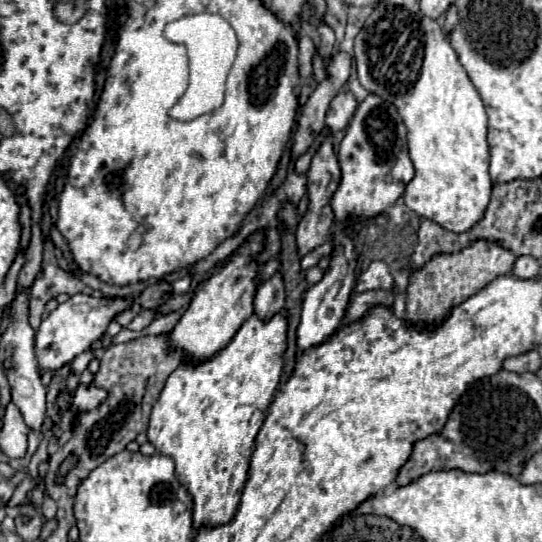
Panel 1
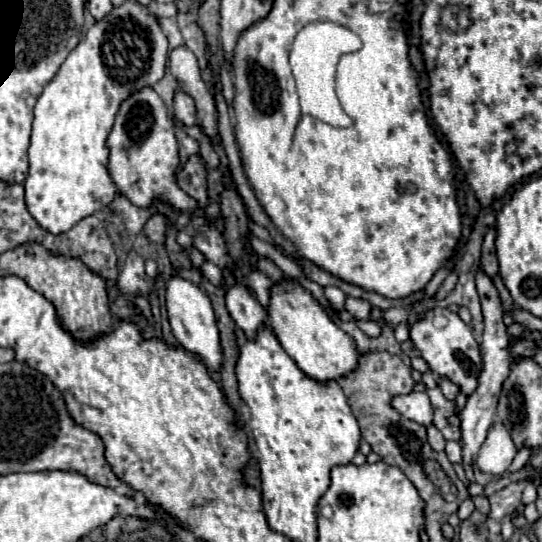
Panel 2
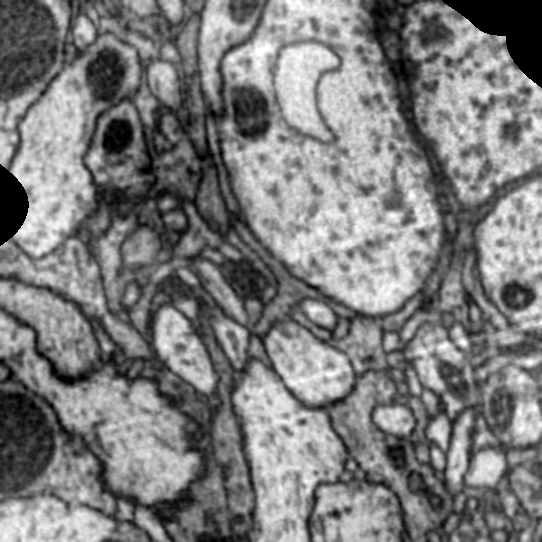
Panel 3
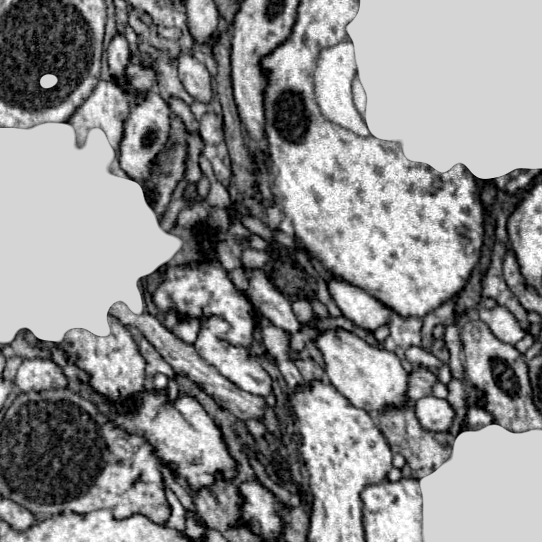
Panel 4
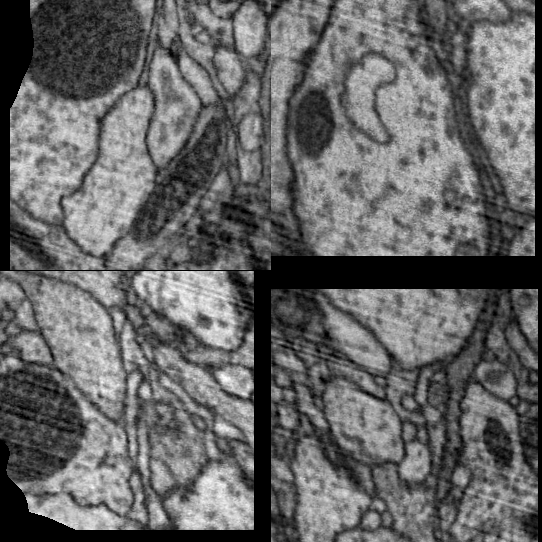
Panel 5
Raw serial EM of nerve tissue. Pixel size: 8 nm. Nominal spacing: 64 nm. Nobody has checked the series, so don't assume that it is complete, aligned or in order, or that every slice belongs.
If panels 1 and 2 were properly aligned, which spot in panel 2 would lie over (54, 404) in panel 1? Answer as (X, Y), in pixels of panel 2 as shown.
(455, 416)

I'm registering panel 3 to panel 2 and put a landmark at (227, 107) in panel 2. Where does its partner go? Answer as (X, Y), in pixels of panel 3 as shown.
(207, 125)

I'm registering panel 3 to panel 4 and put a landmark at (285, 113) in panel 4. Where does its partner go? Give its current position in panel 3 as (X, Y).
(251, 114)

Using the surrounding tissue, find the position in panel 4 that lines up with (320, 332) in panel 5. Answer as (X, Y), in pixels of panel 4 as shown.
(320, 296)

